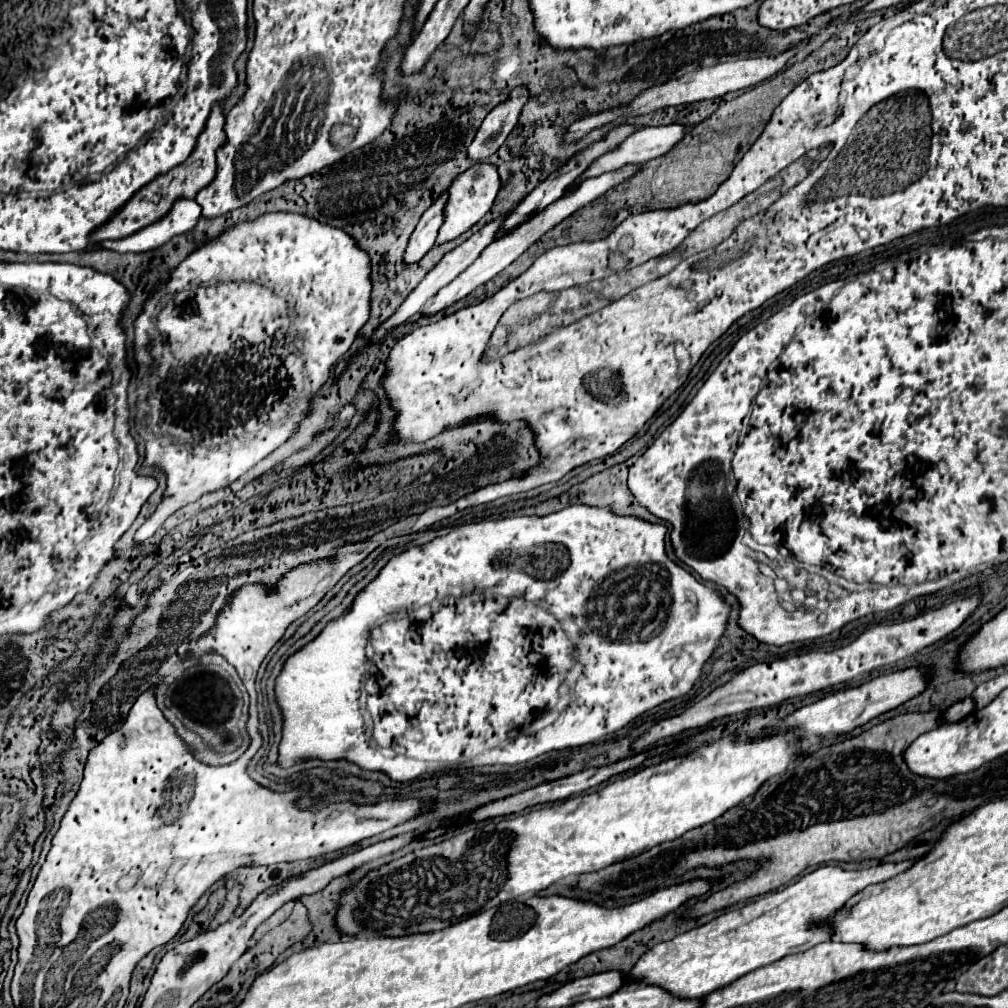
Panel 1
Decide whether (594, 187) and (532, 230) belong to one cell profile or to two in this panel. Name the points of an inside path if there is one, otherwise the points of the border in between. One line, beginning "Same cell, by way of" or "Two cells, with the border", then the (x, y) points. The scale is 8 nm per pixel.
Same cell, by way of (539, 227)

